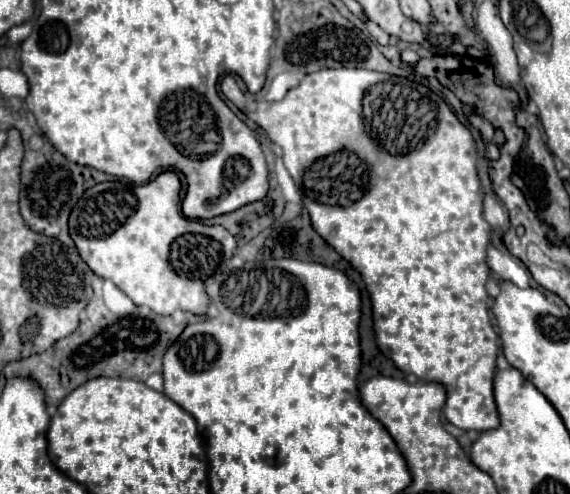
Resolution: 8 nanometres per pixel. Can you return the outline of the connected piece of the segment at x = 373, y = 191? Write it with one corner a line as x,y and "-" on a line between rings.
326,68
307,74
301,84
287,92
287,96
281,102
255,102
255,108
249,108
249,104
243,100
243,92
235,84
231,76
225,76
221,82
221,92
241,110
257,122
267,136
281,146
283,150
283,162
293,176
295,184
303,188
303,204
309,210
311,222
315,232
325,238
359,274
363,276
367,290
371,294
373,302
373,320
375,320
375,334
377,334
377,346
379,350
389,356
397,368
403,372
411,372
417,378
425,382
439,382
447,390
447,402
445,402
445,416
447,420
461,428
461,430
491,430
499,426
499,414
493,398
493,376
497,370
497,334
489,320
489,294
485,290
487,278
489,278
489,266
487,266
487,246
491,240
491,226
483,218
483,192
481,182
477,174
477,148
471,132
457,120
453,110
447,106
447,102
431,92
427,86
417,84
407,78
363,70
363,68

